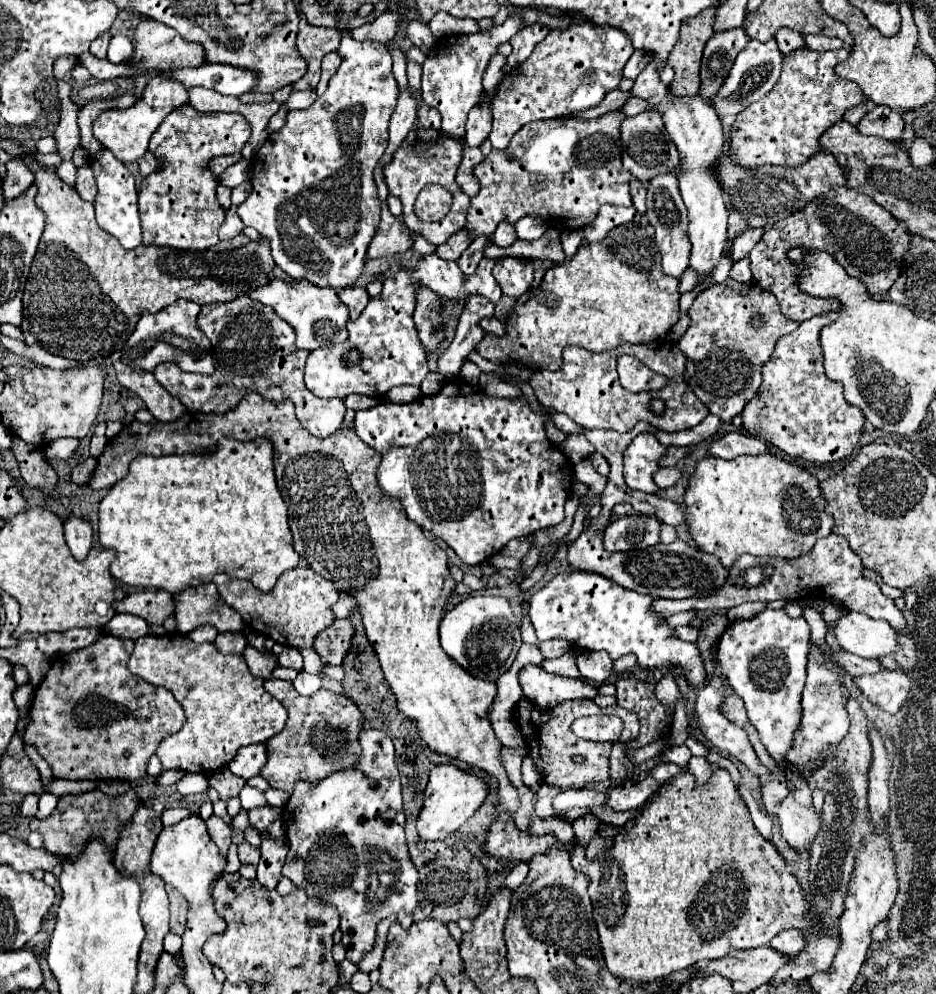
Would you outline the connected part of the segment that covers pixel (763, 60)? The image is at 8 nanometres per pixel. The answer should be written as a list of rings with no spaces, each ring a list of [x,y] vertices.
[[[751,39],[751,41],[749,41],[749,47],[743,49],[743,51],[737,55],[737,59],[735,59],[735,63],[733,63],[733,67],[731,67],[727,79],[723,81],[723,87],[721,87],[721,89],[717,91],[717,95],[711,97],[711,101],[709,101],[711,107],[715,109],[717,117],[721,117],[721,119],[731,119],[731,117],[739,115],[743,109],[747,109],[751,103],[755,103],[759,97],[763,97],[765,93],[769,93],[771,87],[773,87],[773,85],[777,83],[777,79],[779,79],[781,61],[783,61],[783,53],[779,51],[775,39],[773,39],[773,41],[765,41],[765,43]]]

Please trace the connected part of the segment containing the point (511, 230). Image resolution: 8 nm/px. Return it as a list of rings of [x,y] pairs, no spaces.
[[[507,219],[501,221],[493,233],[493,243],[497,247],[509,247],[517,241],[517,233],[515,233],[515,228]]]

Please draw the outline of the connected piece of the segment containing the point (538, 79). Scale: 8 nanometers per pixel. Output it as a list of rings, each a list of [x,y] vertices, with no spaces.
[[[587,21],[581,25],[571,23],[563,31],[549,31],[527,61],[521,63],[515,73],[511,69],[501,79],[497,97],[491,103],[493,131],[489,141],[495,149],[505,149],[513,135],[531,121],[567,117],[599,105],[609,91],[617,89],[623,67],[633,51],[629,35],[609,25],[589,25]]]

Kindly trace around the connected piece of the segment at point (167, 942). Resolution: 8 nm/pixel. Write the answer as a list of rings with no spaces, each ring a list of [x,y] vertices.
[[[168,933],[164,938],[163,947],[165,952],[171,954],[179,953],[182,948],[182,939],[174,933]]]

